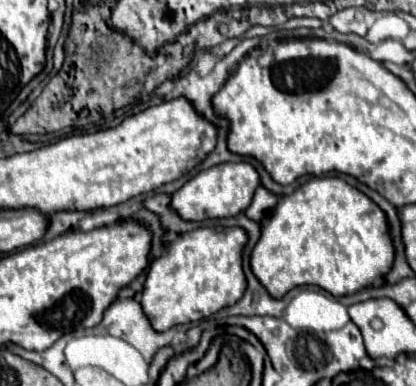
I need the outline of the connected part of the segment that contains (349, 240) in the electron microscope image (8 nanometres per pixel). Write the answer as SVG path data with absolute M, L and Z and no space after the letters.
M314 177L292 195L280 199L270 221L262 227L260 241L252 251L250 267L272 297L282 297L298 285L318 285L334 297L342 297L358 293L372 285L374 279L384 277L394 263L394 253L388 217L370 197L338 177Z

